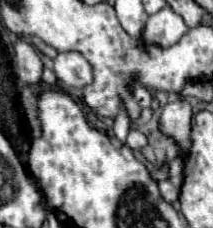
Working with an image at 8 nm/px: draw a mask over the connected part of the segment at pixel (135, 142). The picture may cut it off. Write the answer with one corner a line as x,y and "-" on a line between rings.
131,130
125,144
127,144
129,148
137,150
137,148
143,148
143,146
147,144
147,138
145,138
145,134
141,134
141,132
137,132
137,130

